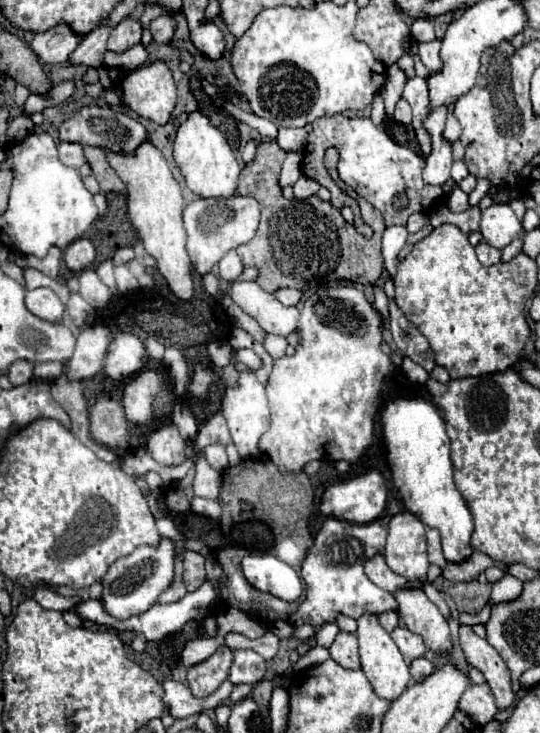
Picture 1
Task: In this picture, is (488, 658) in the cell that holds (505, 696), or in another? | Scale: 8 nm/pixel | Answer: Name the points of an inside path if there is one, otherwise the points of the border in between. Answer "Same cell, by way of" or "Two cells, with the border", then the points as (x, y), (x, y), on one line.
Same cell, by way of (507, 694)

